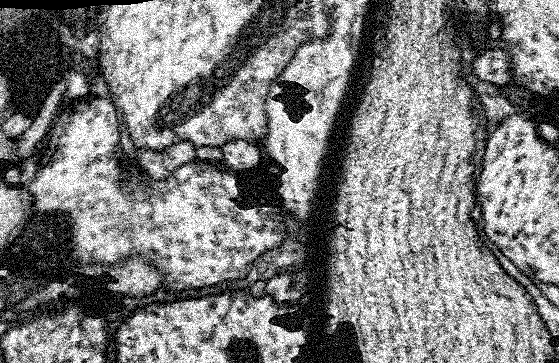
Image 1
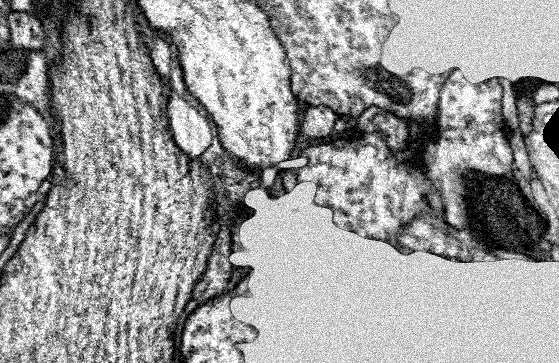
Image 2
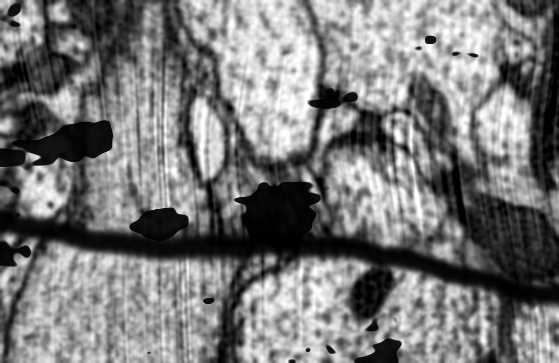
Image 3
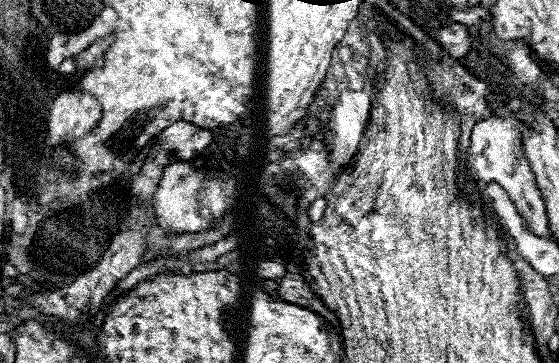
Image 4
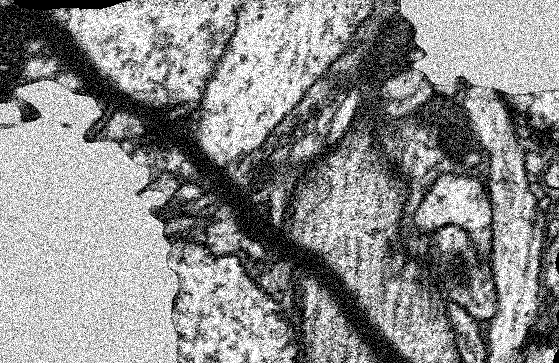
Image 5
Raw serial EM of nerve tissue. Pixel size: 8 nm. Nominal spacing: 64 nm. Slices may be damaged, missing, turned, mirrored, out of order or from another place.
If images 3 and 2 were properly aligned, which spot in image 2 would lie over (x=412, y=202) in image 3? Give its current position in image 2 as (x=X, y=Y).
(x=381, y=183)

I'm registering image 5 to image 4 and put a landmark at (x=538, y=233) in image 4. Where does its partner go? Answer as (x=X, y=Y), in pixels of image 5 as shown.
(x=477, y=273)

